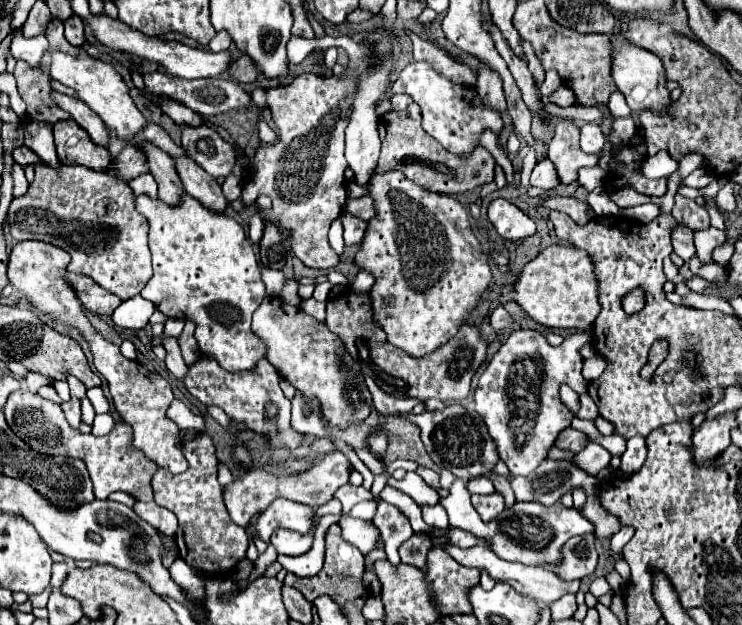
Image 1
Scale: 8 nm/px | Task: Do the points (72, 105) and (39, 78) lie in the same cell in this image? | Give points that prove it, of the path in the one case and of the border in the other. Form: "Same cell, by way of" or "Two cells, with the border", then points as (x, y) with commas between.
Two cells, with the border (55, 92), (52, 94), (52, 98), (60, 108), (71, 114), (71, 119)

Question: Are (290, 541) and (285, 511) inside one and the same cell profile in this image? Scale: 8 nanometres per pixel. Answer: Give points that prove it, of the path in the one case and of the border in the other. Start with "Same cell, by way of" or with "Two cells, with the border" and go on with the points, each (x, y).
Two cells, with the border (270, 542), (272, 534), (278, 528), (288, 529), (294, 532), (299, 532), (300, 534), (307, 534), (313, 525), (313, 519), (315, 518), (315, 516)

